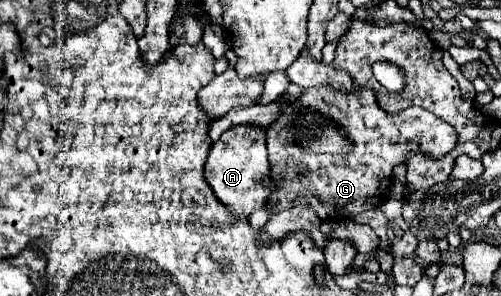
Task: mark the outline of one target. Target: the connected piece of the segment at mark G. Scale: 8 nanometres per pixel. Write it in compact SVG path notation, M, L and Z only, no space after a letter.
M310 88L310 92L304 92L300 96L300 102L306 102L308 110L318 112L326 116L326 120L334 122L334 126L350 142L354 142L354 150L346 156L316 156L296 146L297 135L293 129L284 128L278 134L268 132L268 160L272 164L270 178L276 182L276 190L270 194L266 206L270 206L274 214L292 206L308 206L316 212L320 220L344 220L350 216L358 216L366 210L374 210L388 196L388 188L392 182L390 178L392 168L396 164L404 164L410 152L422 152L430 156L432 160L438 160L446 156L456 146L456 140L458 140L456 130L448 122L444 122L442 118L434 116L432 112L424 108L407 108L392 115L382 112L382 108L378 108L374 100L374 92L362 92L362 96L358 96L358 92L352 90L352 94L346 96L346 92L334 92L334 88Z

